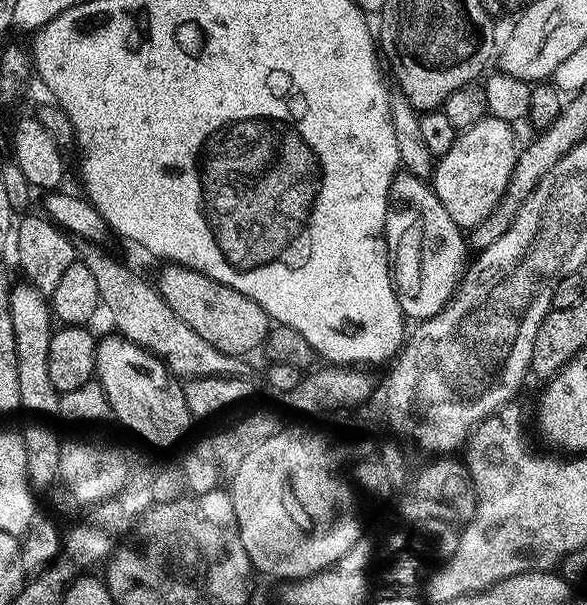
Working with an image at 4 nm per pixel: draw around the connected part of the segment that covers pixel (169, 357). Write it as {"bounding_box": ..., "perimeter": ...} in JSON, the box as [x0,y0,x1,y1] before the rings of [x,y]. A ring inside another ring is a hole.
{"bounding_box":[75,236,237,380],"perimeter":[[[80,236],[75,239],[76,256],[79,261],[90,268],[94,280],[98,283],[98,292],[103,309],[112,313],[112,322],[123,337],[147,347],[164,360],[173,375],[181,374],[184,380],[191,376],[232,376],[237,373],[237,359],[231,354],[218,352],[214,344],[202,340],[190,324],[178,320],[174,316],[174,308],[166,304],[164,295],[155,285],[152,286],[143,278],[143,273],[137,272],[133,267],[125,264],[119,257],[107,254],[100,246],[95,246],[95,241]]]}

